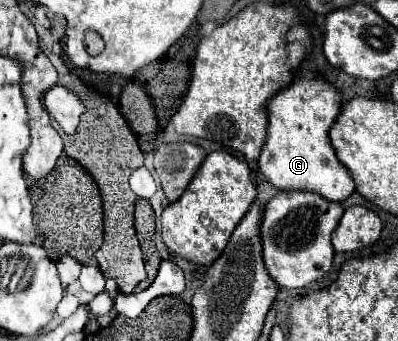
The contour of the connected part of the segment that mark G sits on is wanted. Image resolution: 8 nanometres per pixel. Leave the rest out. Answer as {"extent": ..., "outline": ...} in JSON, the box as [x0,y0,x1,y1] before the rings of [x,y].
{"extent":[259,70,355,202],"outline":[[[305,70],[295,72],[291,84],[279,90],[267,102],[267,138],[259,156],[259,172],[279,190],[309,190],[321,194],[331,202],[341,202],[347,196],[351,196],[355,184],[349,176],[349,170],[337,160],[329,140],[329,130],[339,114],[341,114],[341,94],[329,80],[325,80],[317,72],[313,74]]]}

